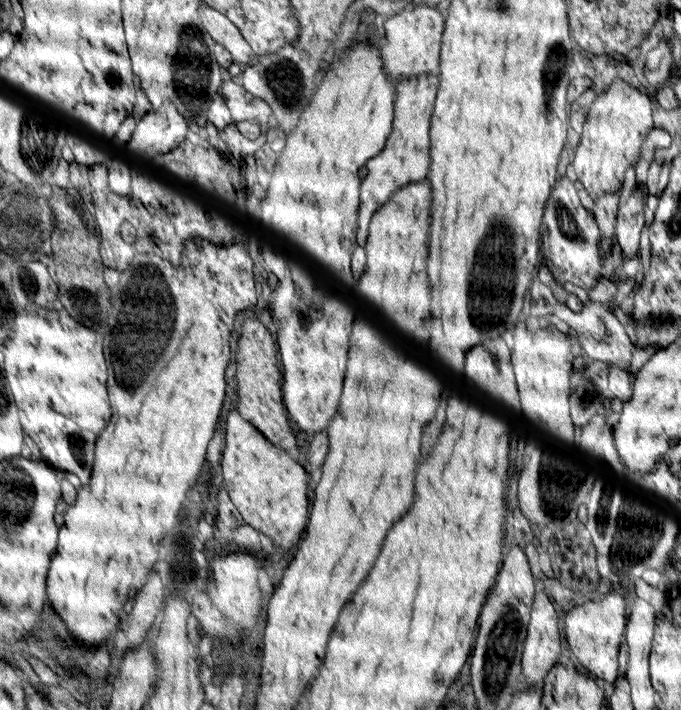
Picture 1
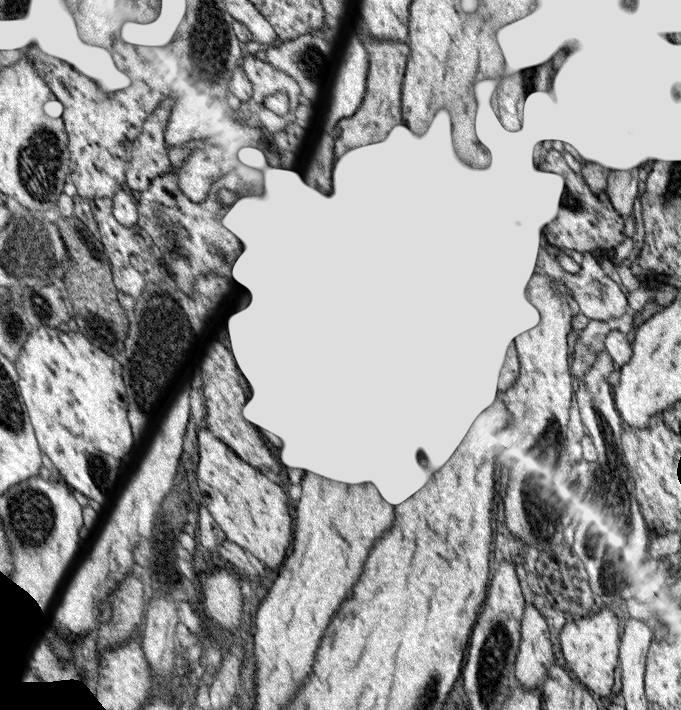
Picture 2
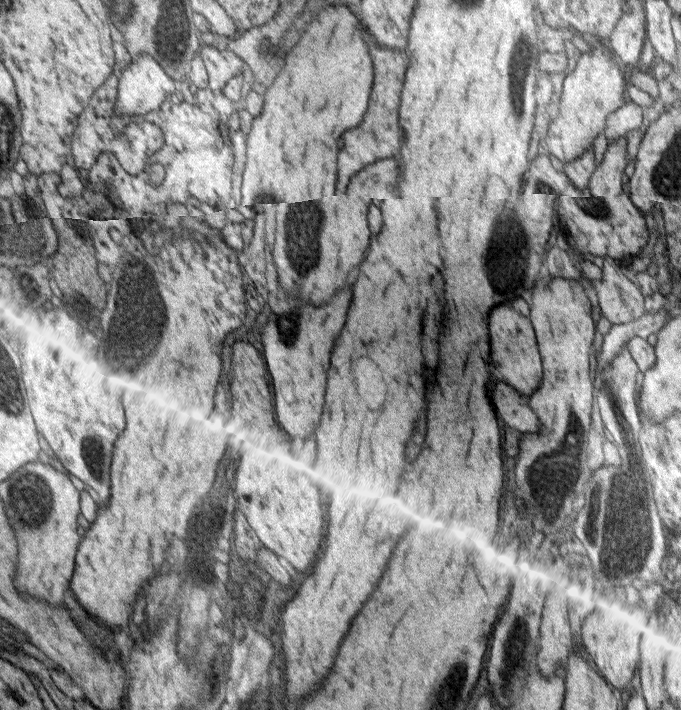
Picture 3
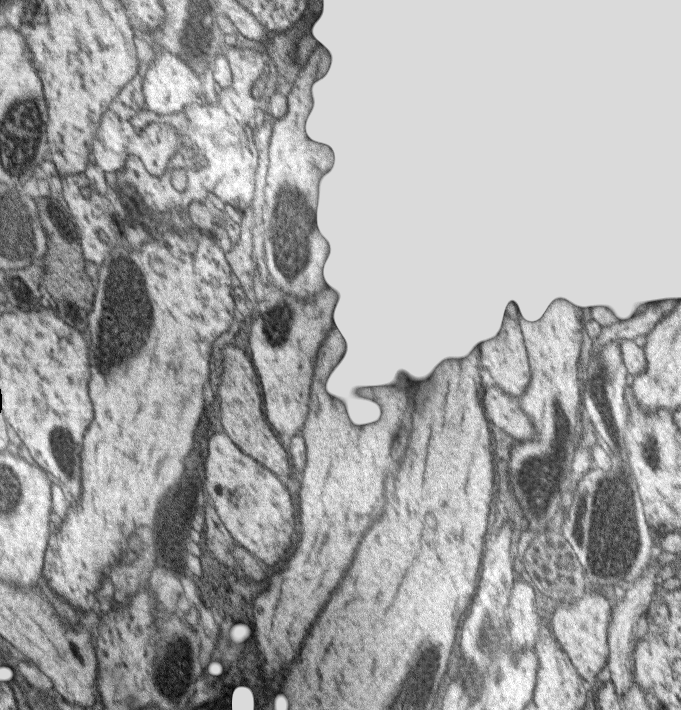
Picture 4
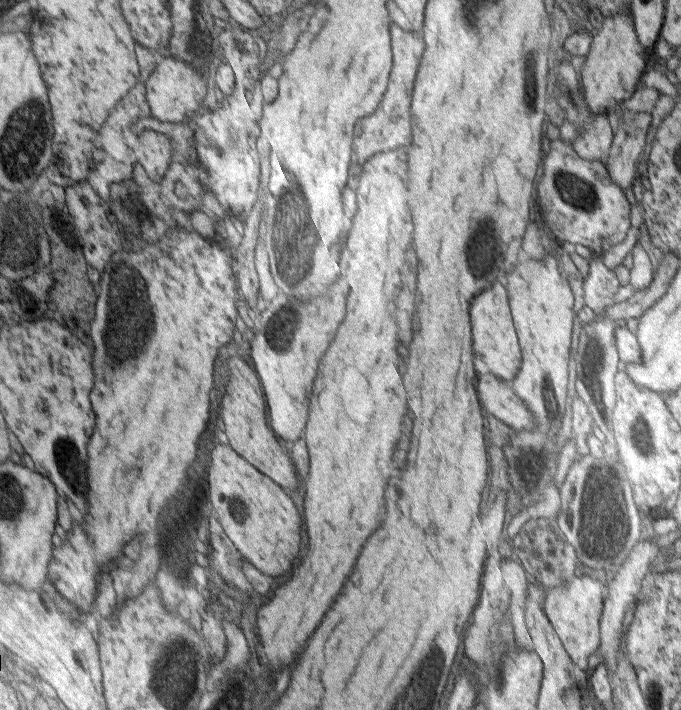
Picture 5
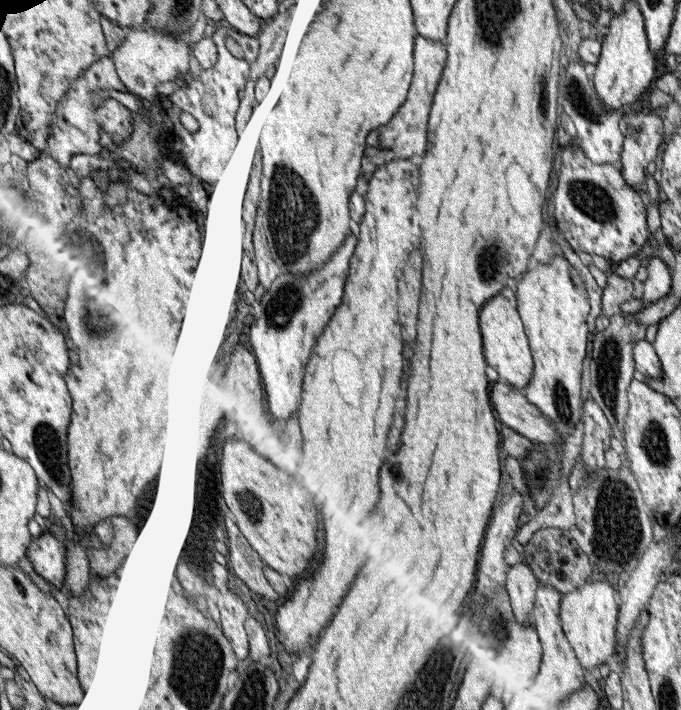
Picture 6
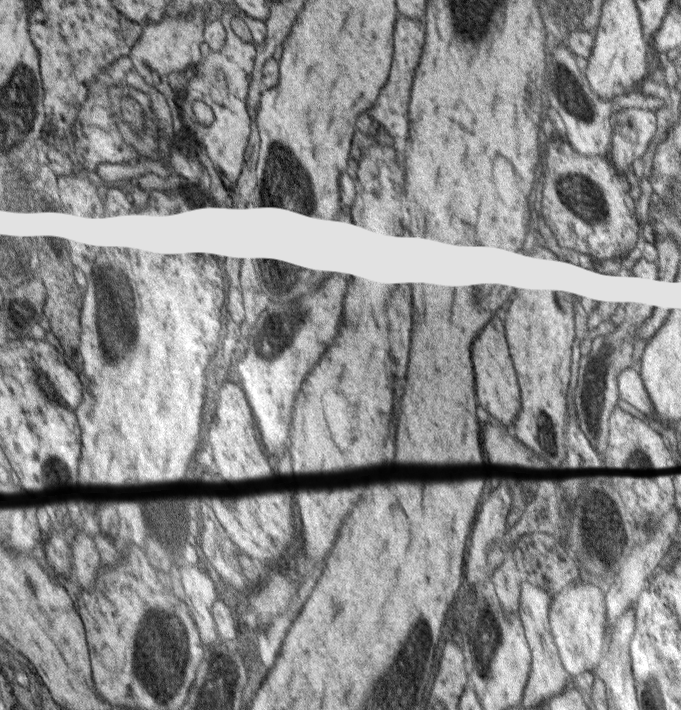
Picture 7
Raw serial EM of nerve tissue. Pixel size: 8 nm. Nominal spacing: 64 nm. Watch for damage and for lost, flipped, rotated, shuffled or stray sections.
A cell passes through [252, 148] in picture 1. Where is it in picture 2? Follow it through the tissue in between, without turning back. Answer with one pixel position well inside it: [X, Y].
[204, 238]

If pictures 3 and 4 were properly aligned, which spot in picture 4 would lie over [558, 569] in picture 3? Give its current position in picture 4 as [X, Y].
[551, 570]

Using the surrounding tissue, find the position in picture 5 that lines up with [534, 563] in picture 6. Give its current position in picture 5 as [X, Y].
[520, 552]

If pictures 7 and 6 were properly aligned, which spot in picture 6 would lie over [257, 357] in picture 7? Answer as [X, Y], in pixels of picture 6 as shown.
[266, 321]

